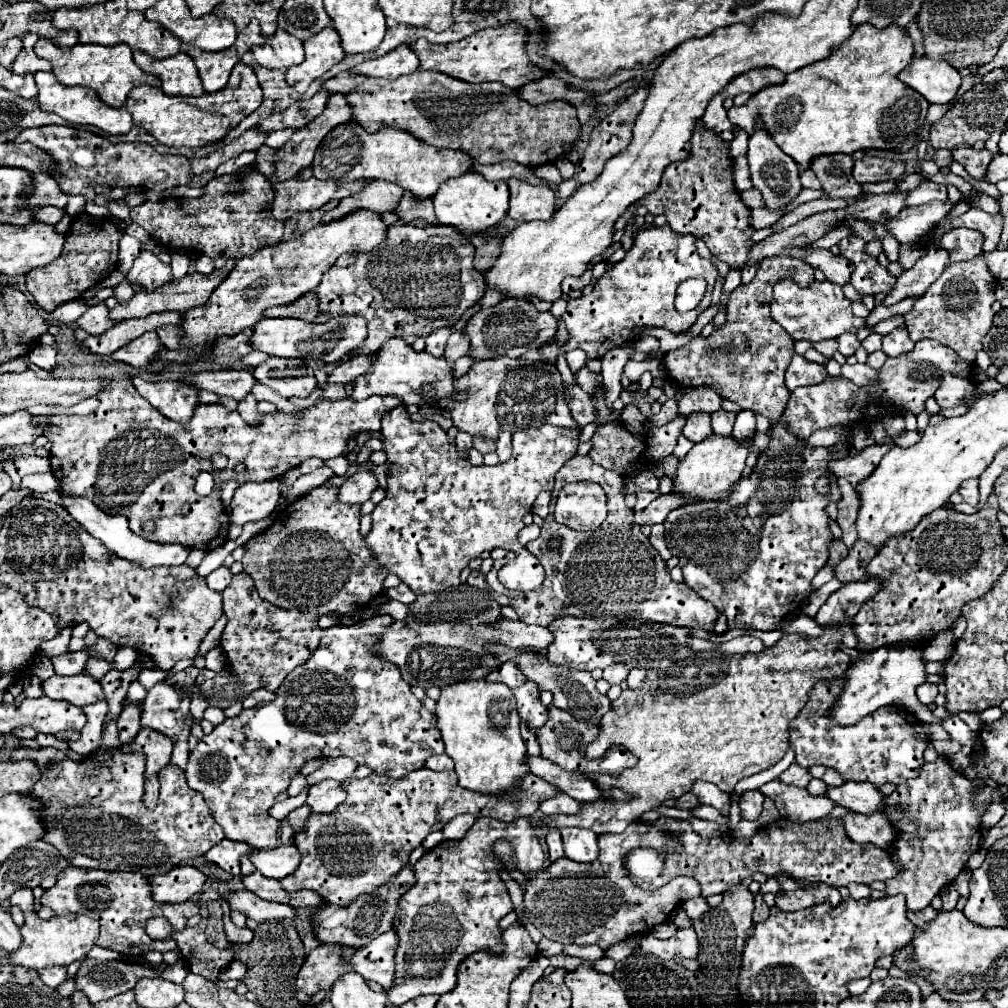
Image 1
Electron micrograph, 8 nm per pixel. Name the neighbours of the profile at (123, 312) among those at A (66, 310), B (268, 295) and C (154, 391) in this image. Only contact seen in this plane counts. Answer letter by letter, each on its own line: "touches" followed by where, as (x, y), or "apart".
A: apart
B: touches (213, 291)
C: apart

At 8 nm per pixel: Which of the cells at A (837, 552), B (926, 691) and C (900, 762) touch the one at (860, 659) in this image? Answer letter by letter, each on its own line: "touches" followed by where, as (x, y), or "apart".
A: apart
B: touches (918, 696)
C: touches (868, 714)

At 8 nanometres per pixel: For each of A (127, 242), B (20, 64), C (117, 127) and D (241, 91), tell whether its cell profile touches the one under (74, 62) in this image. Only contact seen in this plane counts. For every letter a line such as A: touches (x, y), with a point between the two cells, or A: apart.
A: apart
B: touches (41, 57)
C: touches (85, 87)
D: touches (135, 87)

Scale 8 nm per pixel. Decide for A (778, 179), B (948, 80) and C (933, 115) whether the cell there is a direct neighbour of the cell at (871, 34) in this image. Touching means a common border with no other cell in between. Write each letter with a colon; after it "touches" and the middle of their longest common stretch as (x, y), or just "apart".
A: touches (774, 140)
B: touches (909, 85)
C: touches (926, 113)

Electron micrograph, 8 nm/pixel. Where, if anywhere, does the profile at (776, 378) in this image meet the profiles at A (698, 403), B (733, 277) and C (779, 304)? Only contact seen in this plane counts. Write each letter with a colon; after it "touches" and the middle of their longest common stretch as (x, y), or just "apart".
A: touches (703, 388)
B: touches (730, 292)
C: touches (771, 299)

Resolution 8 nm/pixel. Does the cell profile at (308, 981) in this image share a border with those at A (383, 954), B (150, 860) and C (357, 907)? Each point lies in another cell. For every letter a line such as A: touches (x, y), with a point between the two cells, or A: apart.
A: touches (345, 959)
B: apart
C: touches (330, 943)

